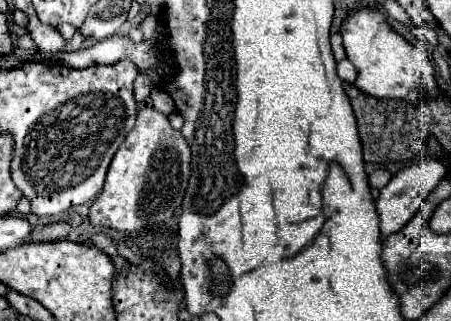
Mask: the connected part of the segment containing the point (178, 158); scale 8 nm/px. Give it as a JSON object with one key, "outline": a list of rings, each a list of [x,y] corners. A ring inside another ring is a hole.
{"outline":[[[144,107],[138,111],[136,125],[124,139],[124,143],[118,147],[116,155],[112,157],[112,167],[108,167],[104,191],[96,197],[96,201],[90,205],[88,219],[94,227],[100,229],[116,229],[120,233],[134,233],[138,229],[162,223],[170,219],[184,197],[186,185],[190,177],[190,147],[180,135],[180,131],[174,131],[168,123],[168,117],[158,113],[152,107]]]}

